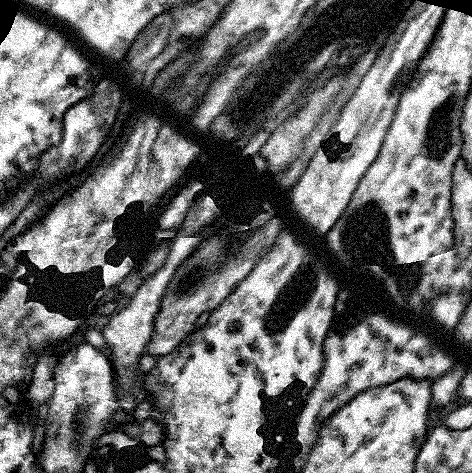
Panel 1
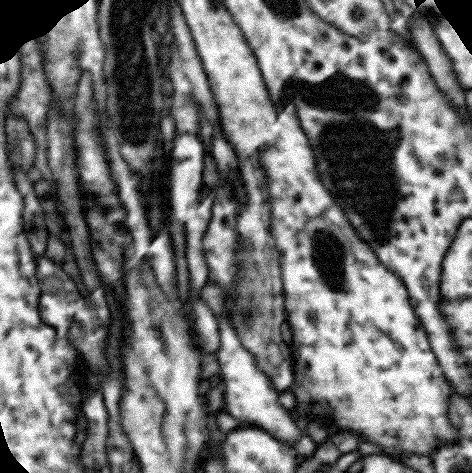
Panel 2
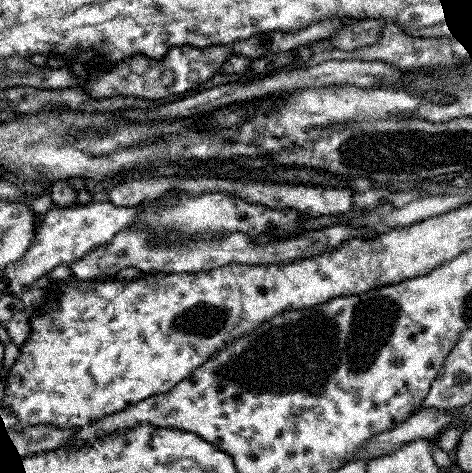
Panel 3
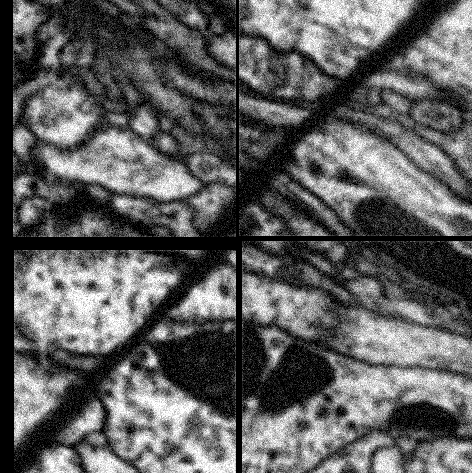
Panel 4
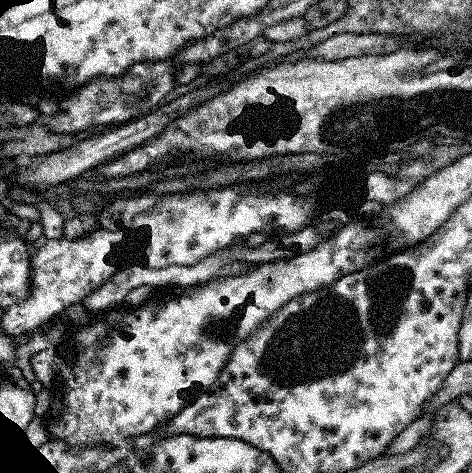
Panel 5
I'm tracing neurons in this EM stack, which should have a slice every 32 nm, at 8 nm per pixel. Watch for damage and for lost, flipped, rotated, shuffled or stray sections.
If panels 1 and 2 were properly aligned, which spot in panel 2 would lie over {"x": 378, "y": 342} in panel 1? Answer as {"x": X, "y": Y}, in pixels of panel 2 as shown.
{"x": 417, "y": 222}

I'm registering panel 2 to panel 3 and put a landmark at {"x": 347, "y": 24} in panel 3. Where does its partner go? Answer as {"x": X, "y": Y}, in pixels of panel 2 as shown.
{"x": 9, "y": 146}

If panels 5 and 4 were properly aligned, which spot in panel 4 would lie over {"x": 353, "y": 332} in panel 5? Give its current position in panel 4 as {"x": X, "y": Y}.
{"x": 248, "y": 379}

